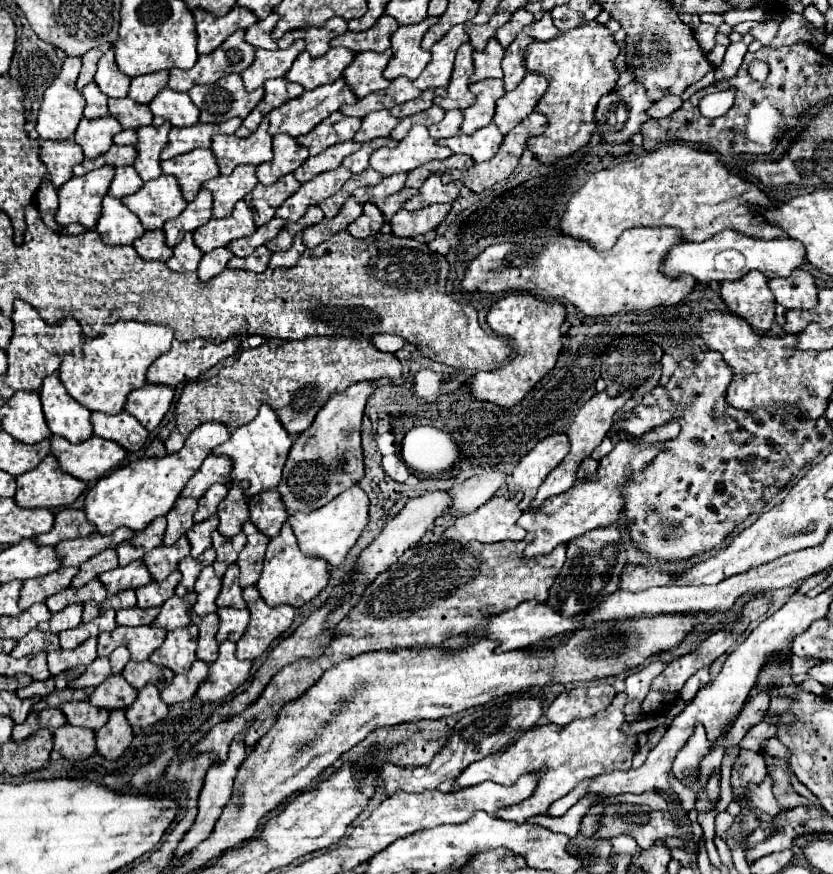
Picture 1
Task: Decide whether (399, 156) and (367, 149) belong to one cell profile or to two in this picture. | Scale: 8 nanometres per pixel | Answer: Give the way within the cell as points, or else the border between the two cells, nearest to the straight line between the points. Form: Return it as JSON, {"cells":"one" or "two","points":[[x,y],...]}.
{"cells":"two","points":[[369,168],[370,157],[372,156],[372,153],[376,151],[376,149],[381,149],[382,147],[394,148],[397,145],[397,142]]}

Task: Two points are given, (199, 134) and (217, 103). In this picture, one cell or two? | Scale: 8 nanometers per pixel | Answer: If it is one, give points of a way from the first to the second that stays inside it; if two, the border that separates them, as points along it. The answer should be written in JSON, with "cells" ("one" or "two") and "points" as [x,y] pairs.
{"cells":"two","points":[[199,122],[205,124],[222,124],[228,122],[228,119],[233,118],[240,118],[243,120]]}

